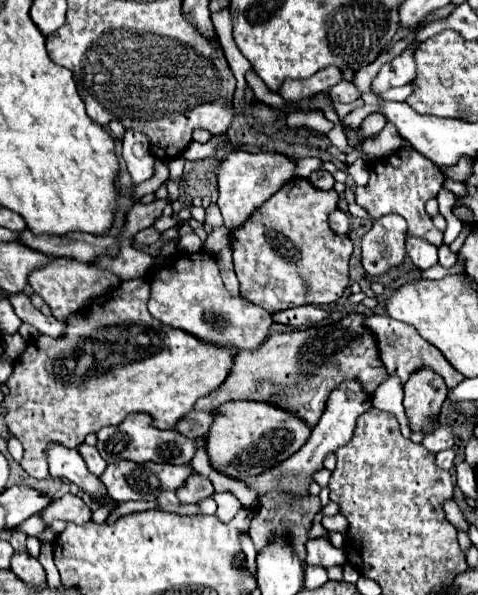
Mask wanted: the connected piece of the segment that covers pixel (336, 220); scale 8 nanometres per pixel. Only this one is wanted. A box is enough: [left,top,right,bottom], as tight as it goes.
[329,210,349,234]

